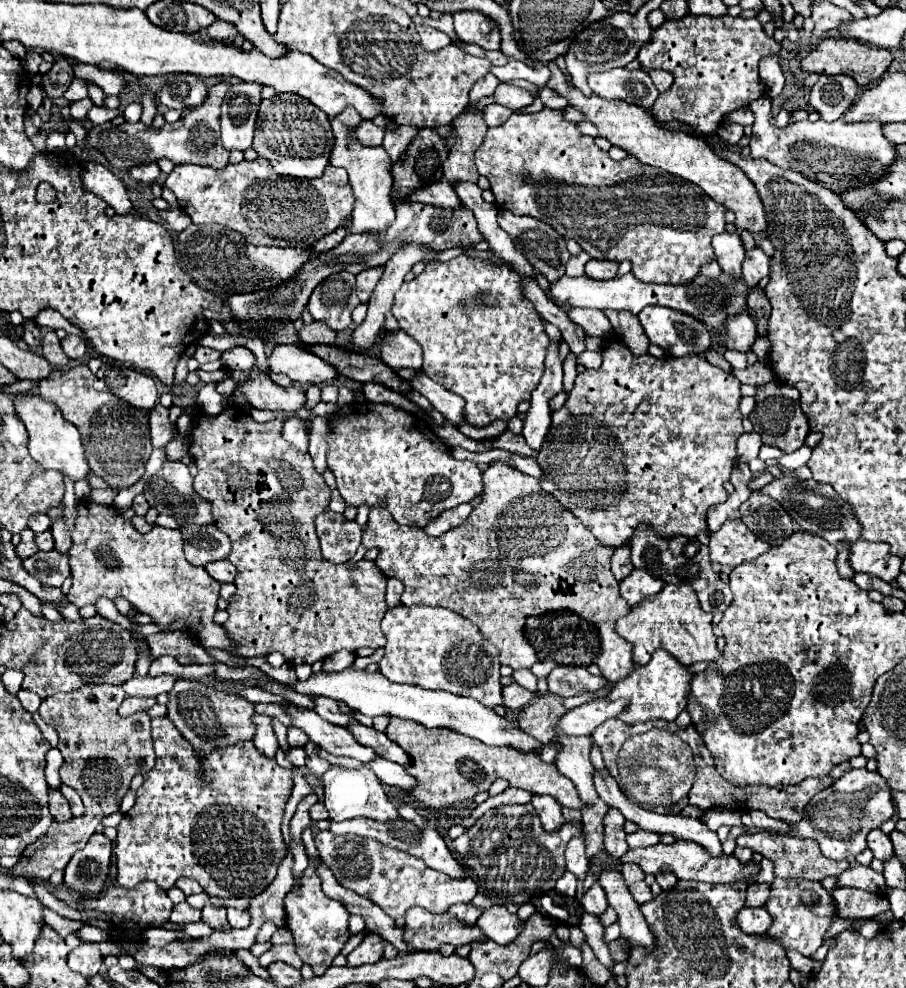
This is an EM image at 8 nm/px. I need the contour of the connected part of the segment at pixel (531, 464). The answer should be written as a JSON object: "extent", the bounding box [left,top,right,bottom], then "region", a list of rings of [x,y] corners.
{"extent":[512,456,542,478],"region":[[[512,456],[512,462],[514,462],[514,466],[520,470],[520,472],[524,472],[524,474],[528,474],[528,476],[534,476],[534,478],[542,478],[542,472],[540,472],[540,466],[536,466],[536,458],[522,458],[522,456]]]}

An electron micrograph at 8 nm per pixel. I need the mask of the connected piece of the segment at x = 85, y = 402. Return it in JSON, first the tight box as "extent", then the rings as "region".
{"extent":[36,364,152,488],"region":[[[78,364],[68,370],[54,370],[48,380],[40,380],[36,392],[54,402],[64,418],[74,424],[84,440],[84,456],[96,476],[100,476],[108,488],[130,488],[136,484],[144,470],[152,452],[152,442],[148,436],[148,412],[124,404],[112,392],[98,392],[92,388],[94,376],[86,364]]]}

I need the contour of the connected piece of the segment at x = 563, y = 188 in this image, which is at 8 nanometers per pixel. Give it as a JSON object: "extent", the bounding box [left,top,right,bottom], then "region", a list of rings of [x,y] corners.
{"extent":[476,108,726,284],"region":[[[544,108],[538,114],[512,114],[504,124],[496,126],[496,128],[488,128],[488,134],[482,142],[482,146],[476,150],[476,166],[480,176],[486,176],[492,184],[492,192],[496,196],[496,204],[502,210],[510,210],[514,214],[524,214],[524,216],[532,216],[538,218],[546,224],[550,224],[554,230],[558,230],[558,234],[574,238],[584,252],[588,252],[592,258],[600,258],[600,260],[614,260],[614,262],[624,262],[630,260],[632,262],[632,274],[642,280],[642,282],[656,282],[656,284],[684,284],[696,278],[696,274],[700,274],[700,266],[714,260],[714,250],[710,246],[712,236],[724,232],[726,222],[724,222],[724,212],[726,208],[716,204],[710,196],[706,196],[696,184],[684,180],[684,178],[676,178],[674,174],[668,174],[660,168],[652,168],[646,166],[642,162],[638,162],[634,156],[626,156],[624,160],[612,160],[608,156],[608,152],[600,150],[594,142],[592,136],[584,136],[580,134],[578,126],[574,122],[568,122],[564,118],[564,110],[550,110]]]}

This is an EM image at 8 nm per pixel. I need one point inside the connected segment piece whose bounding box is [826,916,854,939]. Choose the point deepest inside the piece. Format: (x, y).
(838, 924)

